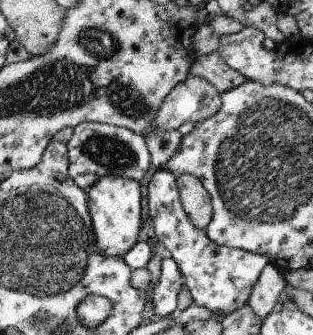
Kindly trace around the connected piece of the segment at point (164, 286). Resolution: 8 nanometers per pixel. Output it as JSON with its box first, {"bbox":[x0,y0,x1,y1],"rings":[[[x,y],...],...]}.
{"bbox":[153,259,184,317],"rings":[[[164,259],[157,287],[153,289],[153,309],[159,317],[167,317],[177,311],[178,294],[184,284],[184,275],[175,259]]]}

